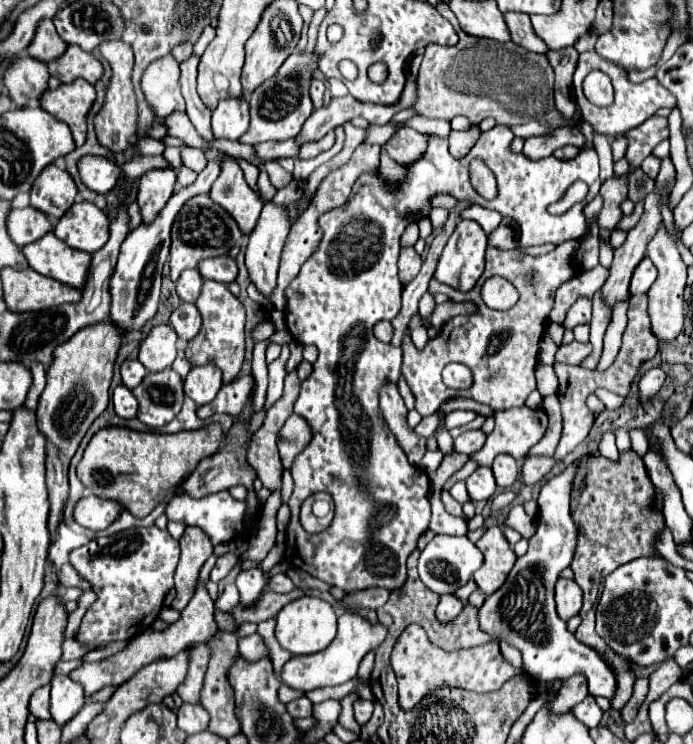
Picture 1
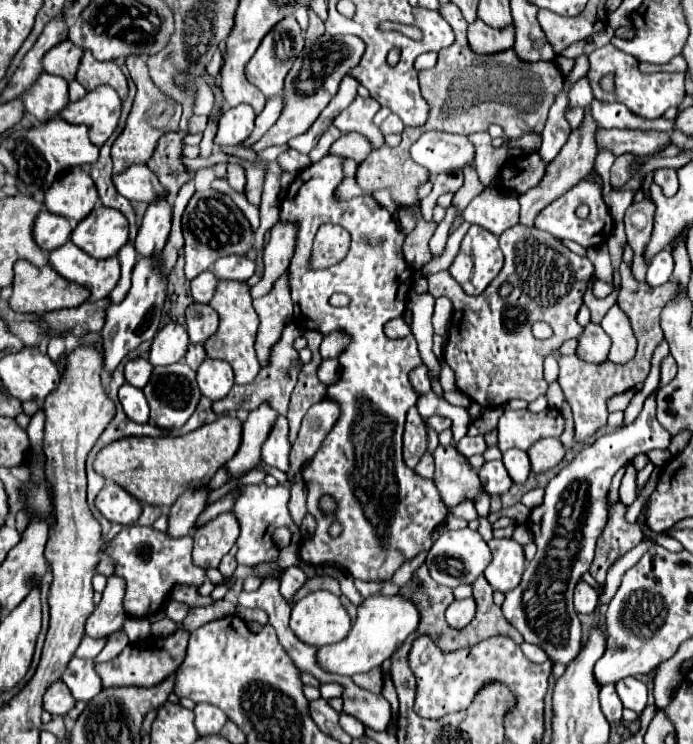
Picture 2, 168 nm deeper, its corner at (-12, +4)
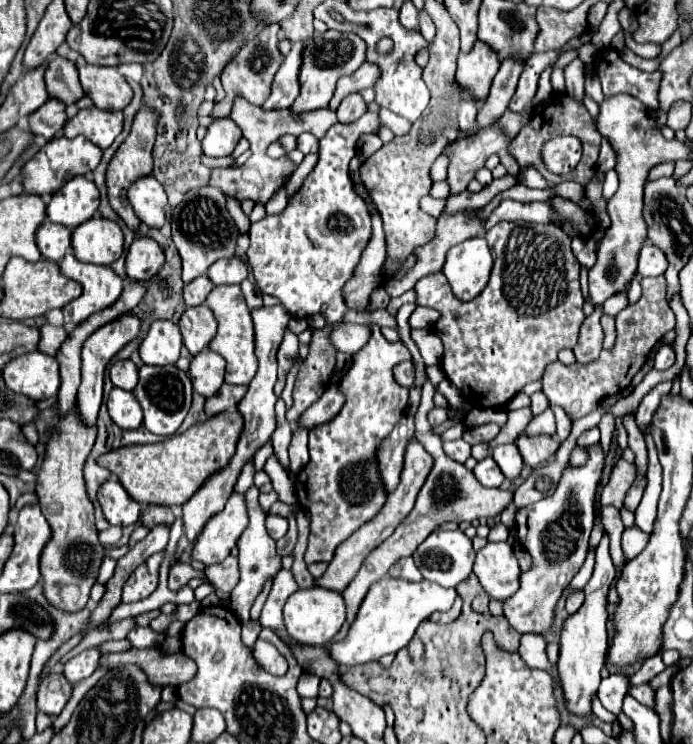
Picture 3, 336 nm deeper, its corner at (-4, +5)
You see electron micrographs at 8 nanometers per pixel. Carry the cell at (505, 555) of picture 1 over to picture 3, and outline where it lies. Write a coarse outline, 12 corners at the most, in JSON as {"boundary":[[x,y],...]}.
{"boundary":[[488,543],[474,573],[490,599],[506,601],[520,587],[508,543]]}

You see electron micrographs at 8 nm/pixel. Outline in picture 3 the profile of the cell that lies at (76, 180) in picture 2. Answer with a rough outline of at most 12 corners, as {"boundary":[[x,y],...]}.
{"boundary":[[74,177],[52,195],[50,221],[74,229],[98,211],[94,181]]}

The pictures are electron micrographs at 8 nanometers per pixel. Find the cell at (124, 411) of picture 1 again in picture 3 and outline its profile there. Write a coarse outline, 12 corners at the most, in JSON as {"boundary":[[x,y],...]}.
{"boundary":[[112,389],[108,413],[120,429],[138,429],[142,409],[124,389]]}

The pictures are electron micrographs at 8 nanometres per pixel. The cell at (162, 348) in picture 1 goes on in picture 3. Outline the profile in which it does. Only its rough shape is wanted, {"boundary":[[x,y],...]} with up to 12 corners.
{"boundary":[[154,321],[140,343],[146,365],[180,357],[182,335],[172,321]]}

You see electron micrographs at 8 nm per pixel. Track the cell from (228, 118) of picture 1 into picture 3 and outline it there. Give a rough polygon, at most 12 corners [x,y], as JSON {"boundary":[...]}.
{"boundary":[[230,117],[216,119],[202,139],[206,157],[226,157],[242,131]]}

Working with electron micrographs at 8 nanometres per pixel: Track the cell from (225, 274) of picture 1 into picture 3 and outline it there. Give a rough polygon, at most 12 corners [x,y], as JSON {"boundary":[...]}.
{"boundary":[[242,259],[216,261],[208,269],[214,285],[242,283],[248,277]]}

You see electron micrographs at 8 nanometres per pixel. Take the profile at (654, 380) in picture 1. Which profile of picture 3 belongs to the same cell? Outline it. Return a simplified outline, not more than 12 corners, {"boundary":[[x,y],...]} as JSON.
{"boundary":[[662,345],[656,353],[654,369],[672,367],[674,349]]}

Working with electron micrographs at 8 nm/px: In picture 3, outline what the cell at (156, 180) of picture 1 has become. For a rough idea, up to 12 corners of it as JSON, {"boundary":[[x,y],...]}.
{"boundary":[[136,237],[126,255],[126,275],[152,283],[164,263],[154,239]]}

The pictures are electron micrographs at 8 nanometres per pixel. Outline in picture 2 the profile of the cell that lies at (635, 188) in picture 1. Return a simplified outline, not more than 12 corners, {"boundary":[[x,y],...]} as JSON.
{"boundary":[[582,108],[565,110],[565,118],[572,130],[578,128],[584,119]]}

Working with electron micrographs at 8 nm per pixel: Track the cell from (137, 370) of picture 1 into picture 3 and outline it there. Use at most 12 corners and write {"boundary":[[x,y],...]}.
{"boundary":[[116,361],[110,367],[114,387],[132,391],[138,383],[138,367]]}

